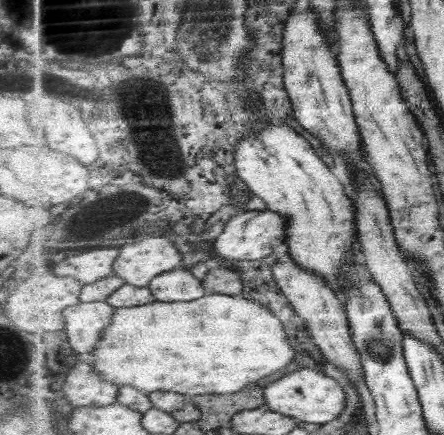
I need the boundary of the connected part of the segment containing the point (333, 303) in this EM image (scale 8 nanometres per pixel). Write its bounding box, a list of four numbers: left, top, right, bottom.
[274,252,366,387]

